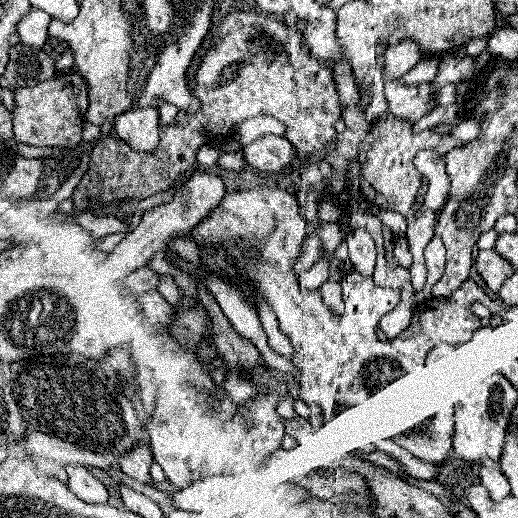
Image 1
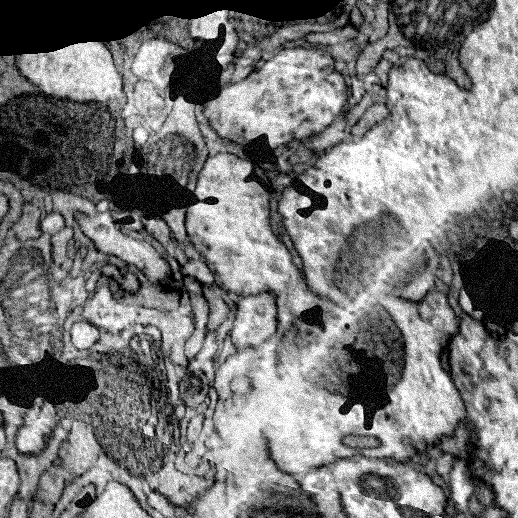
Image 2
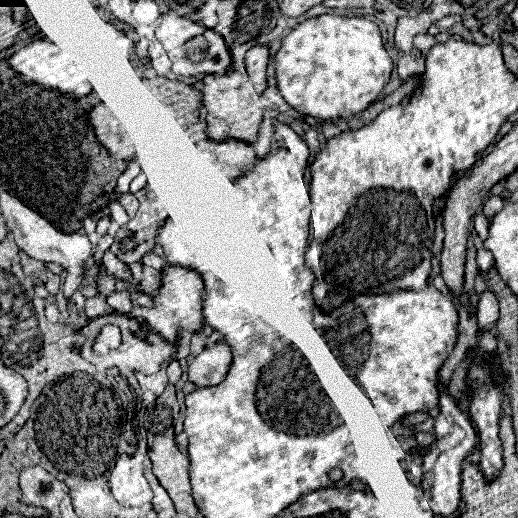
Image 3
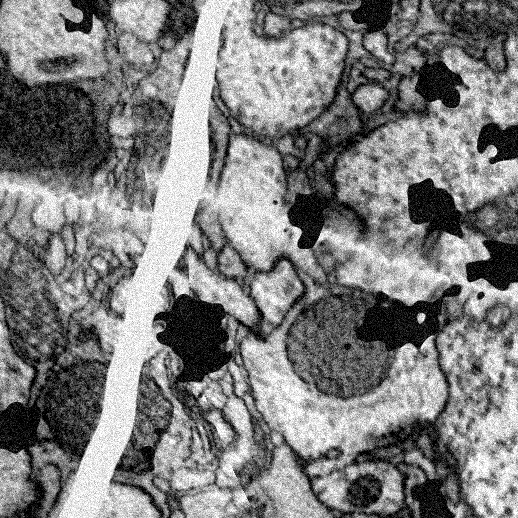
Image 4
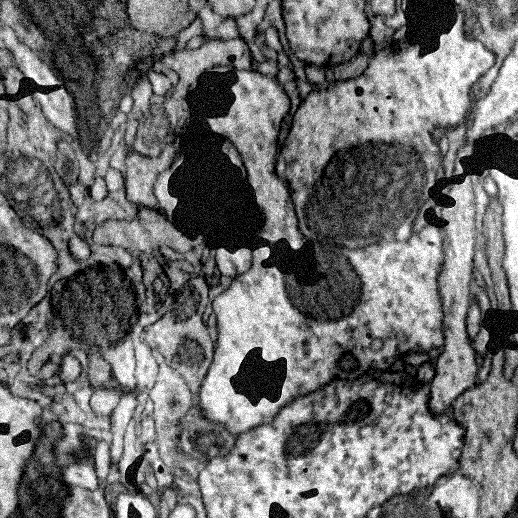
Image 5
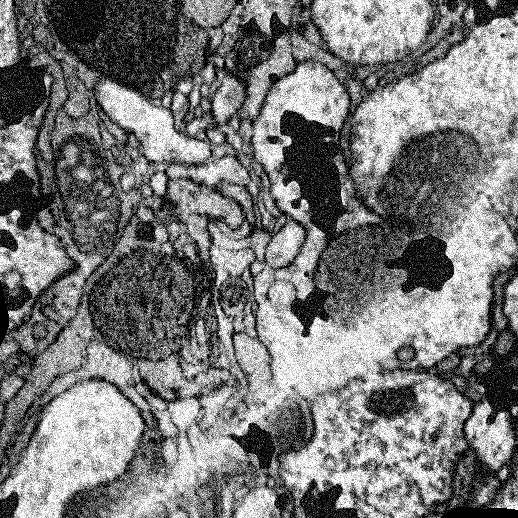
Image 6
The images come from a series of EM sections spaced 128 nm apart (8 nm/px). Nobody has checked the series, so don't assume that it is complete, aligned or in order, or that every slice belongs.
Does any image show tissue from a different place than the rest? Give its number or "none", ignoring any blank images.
1

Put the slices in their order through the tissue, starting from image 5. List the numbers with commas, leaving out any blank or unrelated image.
5, 3, 6, 2, 4

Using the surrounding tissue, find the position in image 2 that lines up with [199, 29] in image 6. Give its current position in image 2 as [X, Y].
[132, 141]

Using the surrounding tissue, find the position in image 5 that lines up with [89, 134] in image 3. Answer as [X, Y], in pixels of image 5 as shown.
[114, 9]

